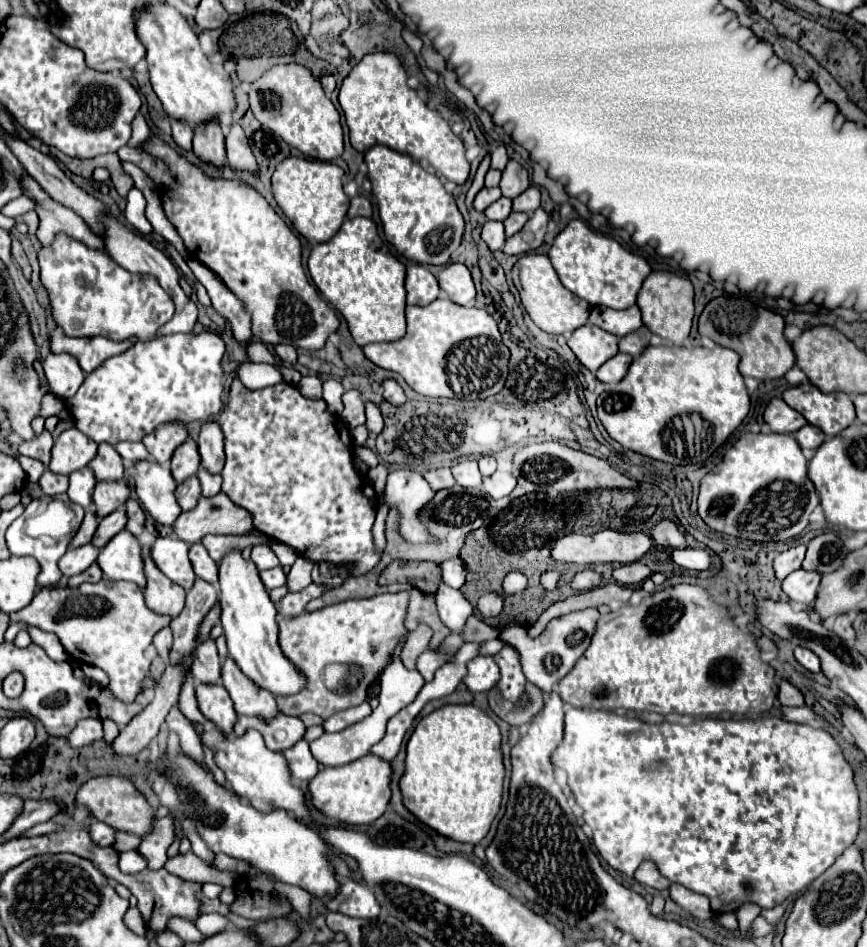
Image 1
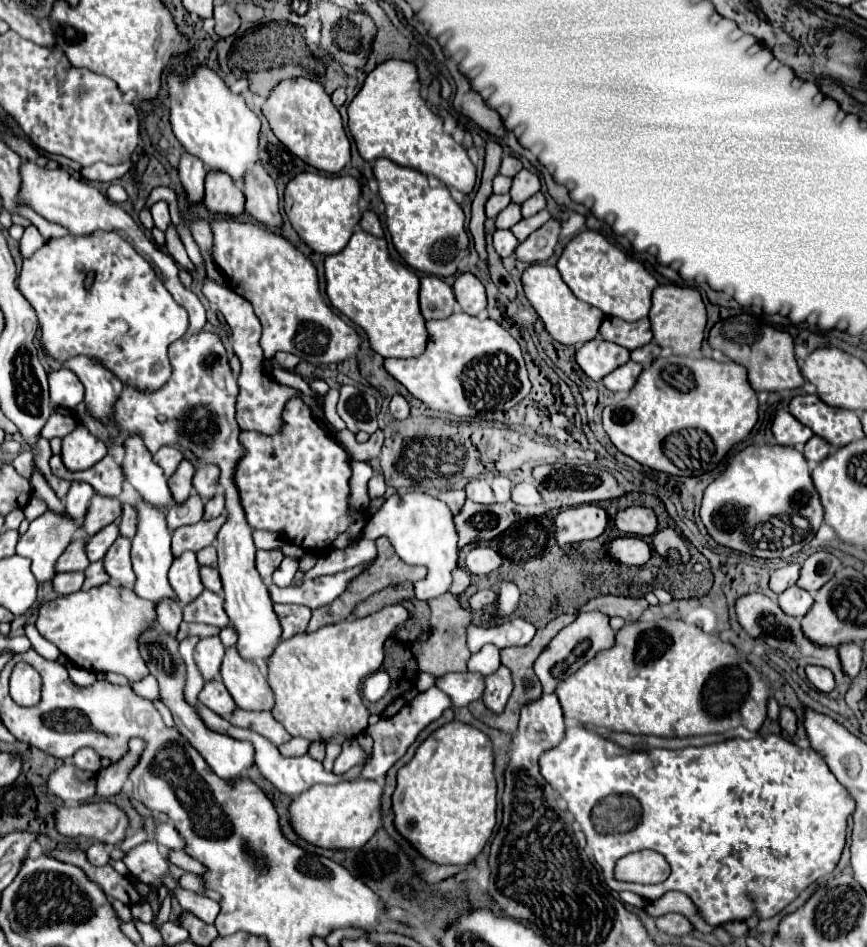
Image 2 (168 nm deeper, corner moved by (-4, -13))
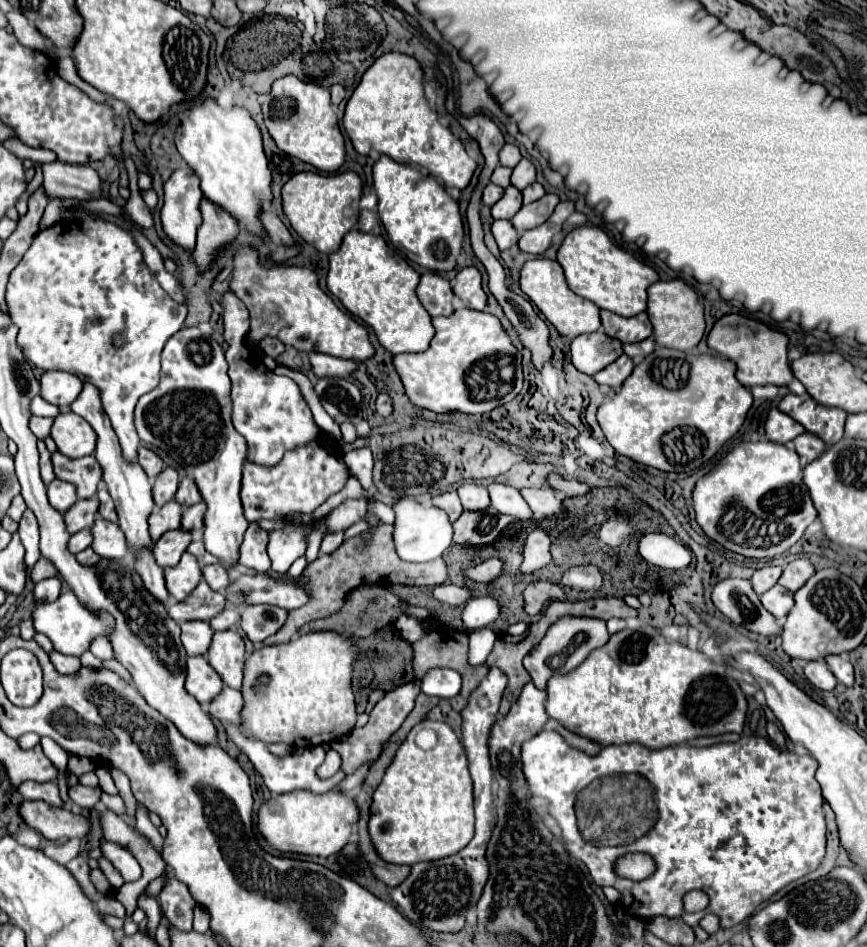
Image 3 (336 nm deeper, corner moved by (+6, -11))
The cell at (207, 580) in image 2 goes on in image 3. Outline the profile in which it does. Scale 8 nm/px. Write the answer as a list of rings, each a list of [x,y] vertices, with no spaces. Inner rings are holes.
[[[222,564],[206,566],[206,568],[202,568],[202,574],[204,574],[204,580],[210,584],[212,590],[222,592],[230,584],[230,574],[226,568],[222,568]]]

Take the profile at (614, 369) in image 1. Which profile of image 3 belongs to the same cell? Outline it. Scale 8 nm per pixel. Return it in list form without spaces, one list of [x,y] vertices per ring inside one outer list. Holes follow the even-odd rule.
[[[622,354],[610,366],[606,366],[598,374],[594,374],[594,378],[596,378],[598,384],[606,384],[606,386],[612,386],[612,388],[620,388],[622,382],[632,374],[632,368],[634,368],[632,360],[626,354]]]

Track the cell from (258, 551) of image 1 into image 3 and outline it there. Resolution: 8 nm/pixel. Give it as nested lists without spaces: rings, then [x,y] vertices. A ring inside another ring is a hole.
[[[250,522],[244,542],[240,544],[240,562],[248,568],[254,568],[260,574],[268,572],[270,558],[266,554],[266,544],[268,544],[268,532],[262,530],[256,522]]]

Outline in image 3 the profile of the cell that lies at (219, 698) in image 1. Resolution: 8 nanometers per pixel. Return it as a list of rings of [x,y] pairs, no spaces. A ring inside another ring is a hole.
[[[190,656],[186,668],[186,692],[192,694],[200,704],[208,704],[220,690],[222,678],[208,664],[206,656]]]

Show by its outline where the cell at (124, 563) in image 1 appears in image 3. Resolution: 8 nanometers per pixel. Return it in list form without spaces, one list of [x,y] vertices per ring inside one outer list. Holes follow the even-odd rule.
[[[96,516],[94,526],[92,526],[92,548],[98,552],[102,558],[112,558],[112,560],[122,560],[128,552],[126,548],[126,538],[122,536],[122,530],[118,524],[102,520],[102,516]]]

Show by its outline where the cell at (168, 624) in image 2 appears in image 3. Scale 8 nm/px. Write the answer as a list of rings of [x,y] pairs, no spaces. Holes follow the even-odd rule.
[[[144,552],[142,556],[138,556],[138,560],[134,560],[134,568],[142,576],[146,590],[154,594],[160,602],[166,602],[168,590],[164,584],[164,574],[162,574],[162,568],[156,564],[152,552]]]

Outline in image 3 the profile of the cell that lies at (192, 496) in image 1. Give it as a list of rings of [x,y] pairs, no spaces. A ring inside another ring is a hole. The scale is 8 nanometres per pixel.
[[[168,502],[164,504],[158,512],[152,512],[148,518],[150,524],[150,538],[156,542],[164,532],[180,528],[180,518],[182,518],[182,508],[178,502]]]

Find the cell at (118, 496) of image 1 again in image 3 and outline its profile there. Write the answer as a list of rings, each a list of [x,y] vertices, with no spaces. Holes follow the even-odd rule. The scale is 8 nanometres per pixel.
[[[88,498],[88,500],[78,500],[72,504],[72,508],[64,514],[68,534],[76,534],[82,528],[92,528],[98,512],[98,498]]]

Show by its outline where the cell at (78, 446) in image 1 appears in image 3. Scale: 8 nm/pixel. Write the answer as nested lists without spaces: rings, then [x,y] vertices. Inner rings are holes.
[[[60,412],[54,418],[50,436],[64,456],[82,458],[94,454],[96,432],[82,416],[76,416],[74,412]]]

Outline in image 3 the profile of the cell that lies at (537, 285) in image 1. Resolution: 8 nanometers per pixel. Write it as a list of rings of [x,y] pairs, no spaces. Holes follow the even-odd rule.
[[[548,258],[528,260],[520,274],[520,288],[528,296],[528,300],[538,306],[538,310],[546,316],[546,320],[556,326],[556,330],[562,336],[576,338],[580,334],[594,332],[600,328],[600,308],[594,302],[576,296],[568,288],[562,266],[556,260],[548,260]]]

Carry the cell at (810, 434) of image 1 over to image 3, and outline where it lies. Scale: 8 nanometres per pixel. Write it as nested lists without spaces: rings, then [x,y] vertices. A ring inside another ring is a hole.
[[[810,432],[800,434],[800,436],[794,440],[794,444],[796,444],[796,452],[798,452],[800,456],[806,456],[808,460],[818,458],[818,456],[824,452],[824,448],[826,448],[826,444],[824,444],[818,436],[814,436],[814,434],[810,434]]]

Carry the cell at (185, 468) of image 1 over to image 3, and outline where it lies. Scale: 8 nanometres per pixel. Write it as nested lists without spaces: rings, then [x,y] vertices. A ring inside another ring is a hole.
[[[164,468],[160,472],[160,476],[156,478],[154,486],[152,486],[152,496],[154,496],[154,504],[160,508],[166,502],[170,502],[174,498],[178,490],[178,472],[174,468]]]

